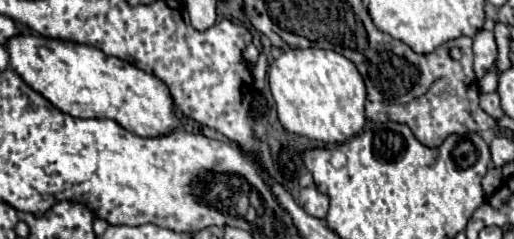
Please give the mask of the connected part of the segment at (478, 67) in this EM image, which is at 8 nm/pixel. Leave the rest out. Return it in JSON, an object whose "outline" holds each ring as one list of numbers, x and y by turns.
{"outline":[[479,29,473,37,473,61,475,61,475,75,483,77,497,61,497,45,493,41,493,33]]}

